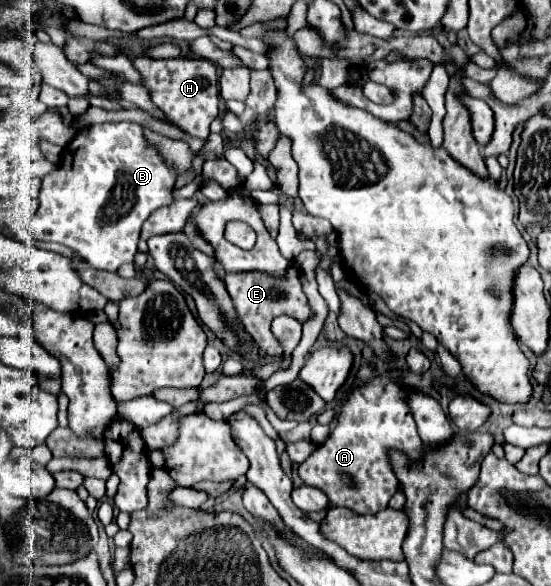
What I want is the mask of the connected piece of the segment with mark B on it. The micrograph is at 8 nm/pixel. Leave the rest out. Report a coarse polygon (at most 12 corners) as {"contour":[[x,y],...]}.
{"contour":[[134,122],[80,130],[28,232],[134,262],[174,168]]}

